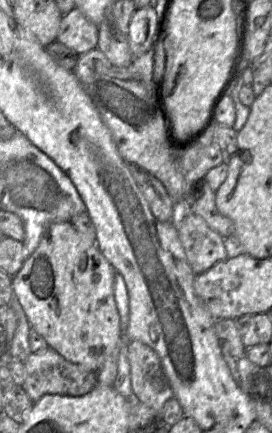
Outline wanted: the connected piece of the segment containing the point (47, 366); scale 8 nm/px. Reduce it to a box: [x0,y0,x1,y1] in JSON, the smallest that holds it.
[22,347,98,403]

